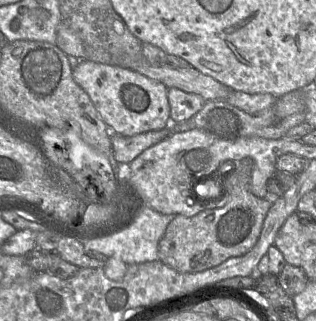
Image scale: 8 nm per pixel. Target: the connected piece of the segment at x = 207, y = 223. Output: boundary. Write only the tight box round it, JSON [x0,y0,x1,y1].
[159,157,272,273]

